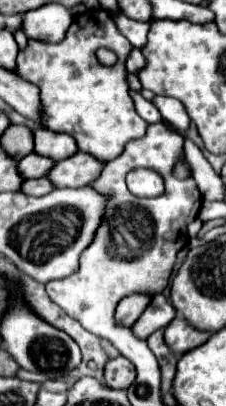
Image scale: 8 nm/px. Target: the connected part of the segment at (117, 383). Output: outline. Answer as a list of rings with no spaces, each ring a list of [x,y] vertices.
[[[116,357],[106,363],[104,369],[104,381],[112,389],[128,389],[136,379],[134,365],[126,361],[126,357]]]

